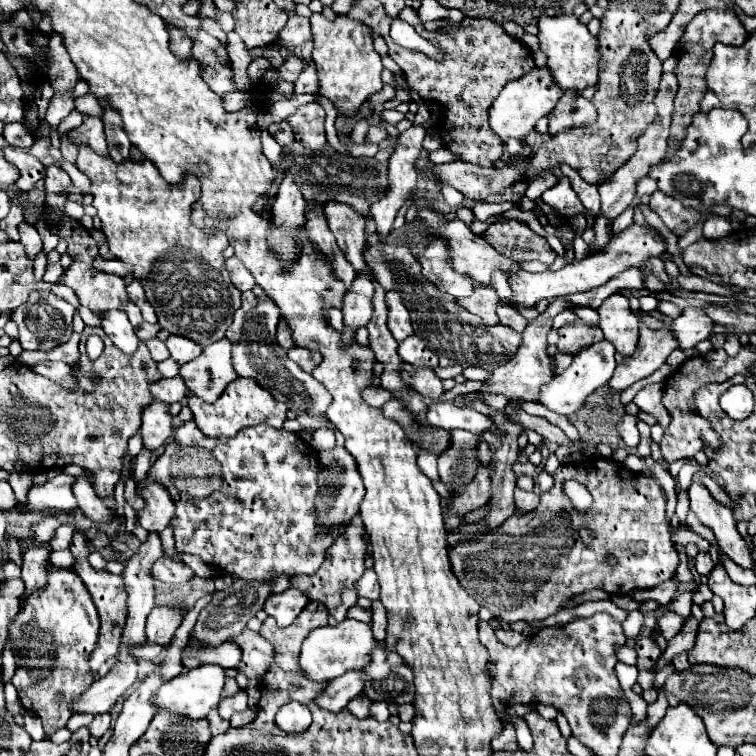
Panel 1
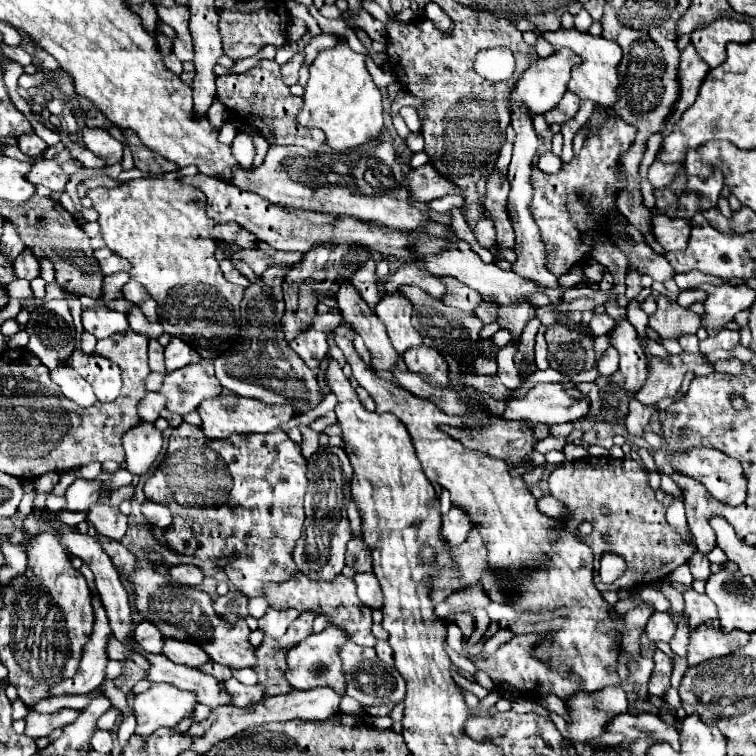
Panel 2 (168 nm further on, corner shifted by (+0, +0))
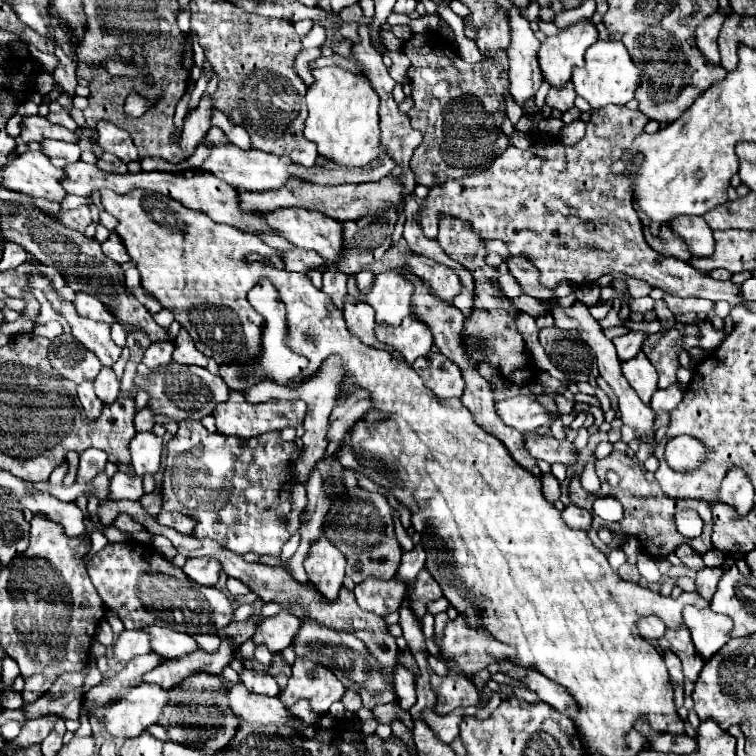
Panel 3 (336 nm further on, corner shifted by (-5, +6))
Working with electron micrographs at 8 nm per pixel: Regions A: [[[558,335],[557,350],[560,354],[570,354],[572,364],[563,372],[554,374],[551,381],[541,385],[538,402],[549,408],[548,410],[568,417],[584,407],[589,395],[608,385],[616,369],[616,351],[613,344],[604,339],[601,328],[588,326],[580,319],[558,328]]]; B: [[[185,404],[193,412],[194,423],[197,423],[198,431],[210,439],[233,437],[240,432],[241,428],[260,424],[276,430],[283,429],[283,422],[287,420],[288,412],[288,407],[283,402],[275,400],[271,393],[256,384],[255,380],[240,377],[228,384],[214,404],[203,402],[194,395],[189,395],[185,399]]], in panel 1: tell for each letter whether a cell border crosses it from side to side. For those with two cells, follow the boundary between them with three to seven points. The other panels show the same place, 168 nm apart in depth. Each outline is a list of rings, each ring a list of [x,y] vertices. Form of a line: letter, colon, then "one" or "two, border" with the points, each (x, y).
A: two, border (603, 339), (584, 347), (572, 357)
B: one

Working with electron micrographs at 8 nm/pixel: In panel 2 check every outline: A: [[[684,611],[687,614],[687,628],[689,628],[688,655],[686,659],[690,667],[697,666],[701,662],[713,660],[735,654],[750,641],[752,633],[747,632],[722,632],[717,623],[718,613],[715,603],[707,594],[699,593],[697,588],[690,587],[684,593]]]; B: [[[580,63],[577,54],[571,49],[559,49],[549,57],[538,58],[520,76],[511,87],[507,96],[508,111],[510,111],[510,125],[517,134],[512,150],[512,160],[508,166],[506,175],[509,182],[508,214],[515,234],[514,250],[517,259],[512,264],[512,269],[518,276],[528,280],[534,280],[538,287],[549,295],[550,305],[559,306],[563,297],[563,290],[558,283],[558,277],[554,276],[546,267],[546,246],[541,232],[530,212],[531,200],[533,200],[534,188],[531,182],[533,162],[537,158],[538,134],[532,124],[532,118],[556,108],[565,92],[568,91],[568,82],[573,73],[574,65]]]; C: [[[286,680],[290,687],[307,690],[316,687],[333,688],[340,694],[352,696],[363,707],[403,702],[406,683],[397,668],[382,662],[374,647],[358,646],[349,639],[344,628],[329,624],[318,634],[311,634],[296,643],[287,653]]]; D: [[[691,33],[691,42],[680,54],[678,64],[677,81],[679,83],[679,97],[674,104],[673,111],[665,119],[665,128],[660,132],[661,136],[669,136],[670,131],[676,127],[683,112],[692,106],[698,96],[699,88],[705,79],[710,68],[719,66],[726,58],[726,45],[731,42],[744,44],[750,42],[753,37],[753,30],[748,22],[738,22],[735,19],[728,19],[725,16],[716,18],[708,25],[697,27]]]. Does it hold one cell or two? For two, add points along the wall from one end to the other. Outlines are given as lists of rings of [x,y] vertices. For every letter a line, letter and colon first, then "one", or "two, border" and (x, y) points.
A: two, border (716, 622), (705, 622), (690, 633)
B: two, border (512, 113), (512, 109), (519, 104), (531, 118)
C: two, border (349, 639), (338, 650), (344, 670), (345, 692)
D: two, border (689, 43), (698, 55), (710, 67)

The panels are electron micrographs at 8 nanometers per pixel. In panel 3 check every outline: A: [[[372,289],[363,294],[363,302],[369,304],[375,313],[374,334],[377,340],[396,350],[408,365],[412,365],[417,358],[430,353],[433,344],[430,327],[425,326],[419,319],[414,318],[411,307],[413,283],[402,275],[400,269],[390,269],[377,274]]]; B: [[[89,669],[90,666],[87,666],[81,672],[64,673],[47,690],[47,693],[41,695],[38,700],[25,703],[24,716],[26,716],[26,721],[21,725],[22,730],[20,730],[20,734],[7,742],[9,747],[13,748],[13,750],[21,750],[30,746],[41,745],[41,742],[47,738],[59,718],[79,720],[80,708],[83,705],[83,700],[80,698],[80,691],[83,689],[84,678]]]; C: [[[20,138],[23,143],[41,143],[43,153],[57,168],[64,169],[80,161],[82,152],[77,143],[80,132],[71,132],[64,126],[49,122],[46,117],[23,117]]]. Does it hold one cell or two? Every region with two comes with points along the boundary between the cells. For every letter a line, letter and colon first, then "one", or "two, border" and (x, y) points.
A: two, border (412, 315), (407, 316), (395, 326), (375, 325)
B: two, border (58, 718), (52, 715), (26, 721)
C: two, border (41, 143), (44, 138), (76, 143)

